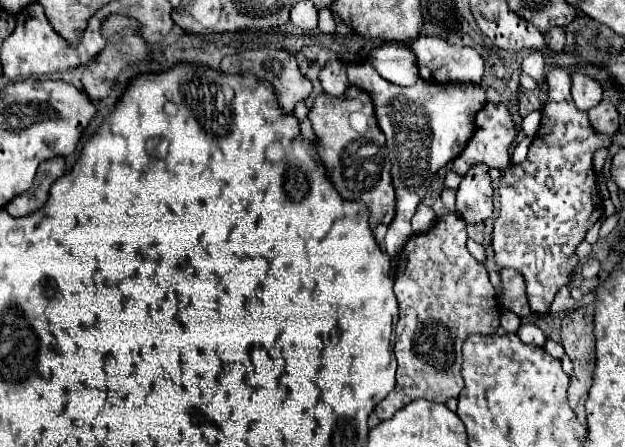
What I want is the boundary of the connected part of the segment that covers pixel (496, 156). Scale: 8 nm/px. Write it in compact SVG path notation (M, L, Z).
M486 104L478 114L476 114L476 132L472 136L472 140L466 144L464 152L452 160L452 170L460 176L464 176L472 166L480 164L480 162L488 162L490 168L506 168L510 164L510 154L508 154L508 146L512 144L512 140L516 138L516 126L512 124L510 112L504 104Z

